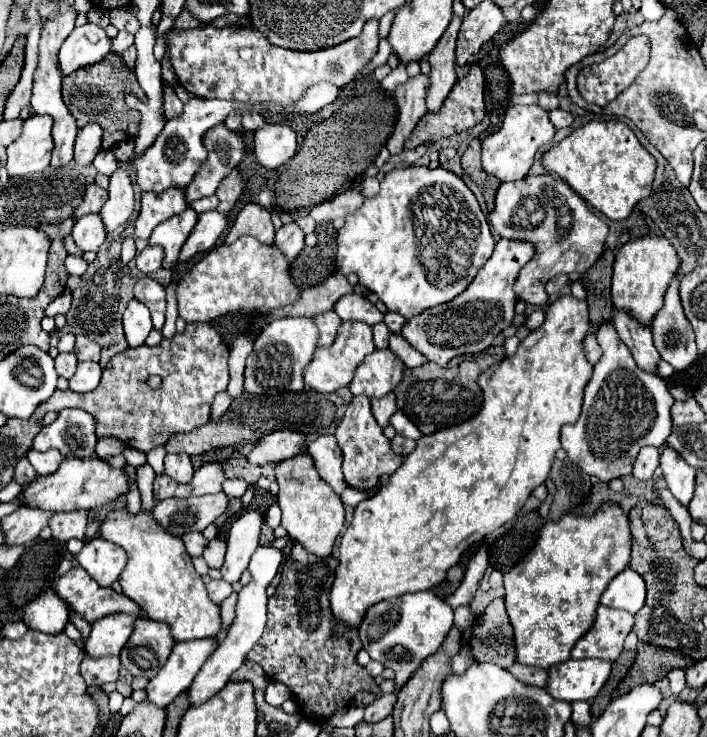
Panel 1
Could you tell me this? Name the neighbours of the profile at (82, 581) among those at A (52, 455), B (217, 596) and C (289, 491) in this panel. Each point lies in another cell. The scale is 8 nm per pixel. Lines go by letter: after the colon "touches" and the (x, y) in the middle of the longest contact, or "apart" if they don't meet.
A: apart
B: apart
C: apart

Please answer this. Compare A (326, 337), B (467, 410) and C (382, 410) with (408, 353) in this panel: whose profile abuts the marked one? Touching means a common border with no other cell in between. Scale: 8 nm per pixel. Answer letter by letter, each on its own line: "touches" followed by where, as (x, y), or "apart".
A: apart
B: touches (415, 367)
C: apart

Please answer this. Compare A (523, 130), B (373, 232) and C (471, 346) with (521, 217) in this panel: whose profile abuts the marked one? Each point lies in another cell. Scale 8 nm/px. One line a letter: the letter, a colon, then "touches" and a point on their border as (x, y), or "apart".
A: touches (515, 180)
B: touches (490, 225)
C: touches (525, 264)

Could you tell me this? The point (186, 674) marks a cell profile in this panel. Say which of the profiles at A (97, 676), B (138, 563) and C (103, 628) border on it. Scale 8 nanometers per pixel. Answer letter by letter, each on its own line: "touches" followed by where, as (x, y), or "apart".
A: apart
B: touches (195, 639)
C: apart

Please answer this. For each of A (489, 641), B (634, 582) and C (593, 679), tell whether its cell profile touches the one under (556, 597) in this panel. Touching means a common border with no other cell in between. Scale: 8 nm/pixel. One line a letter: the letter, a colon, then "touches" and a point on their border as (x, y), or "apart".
A: touches (511, 627)
B: touches (609, 583)
C: touches (558, 663)

